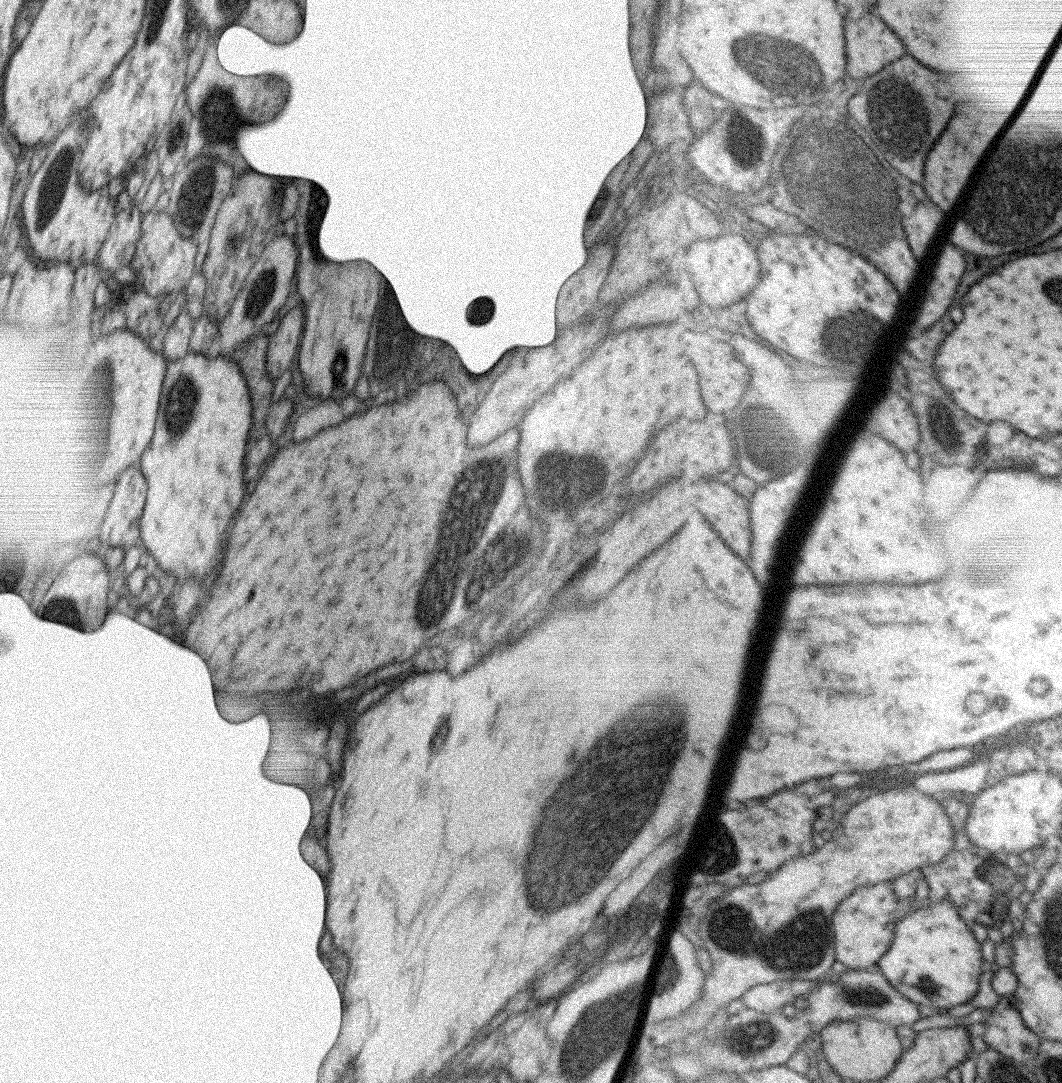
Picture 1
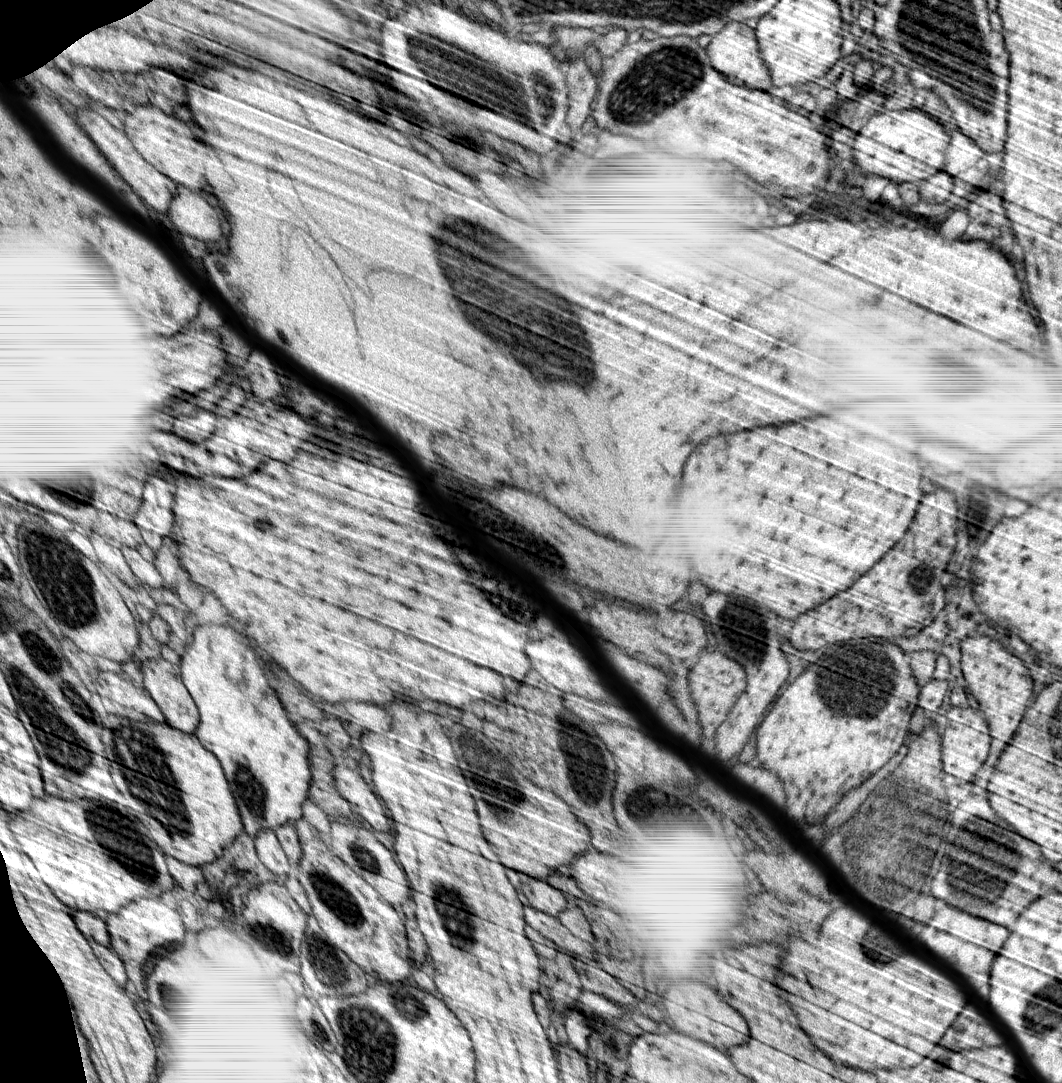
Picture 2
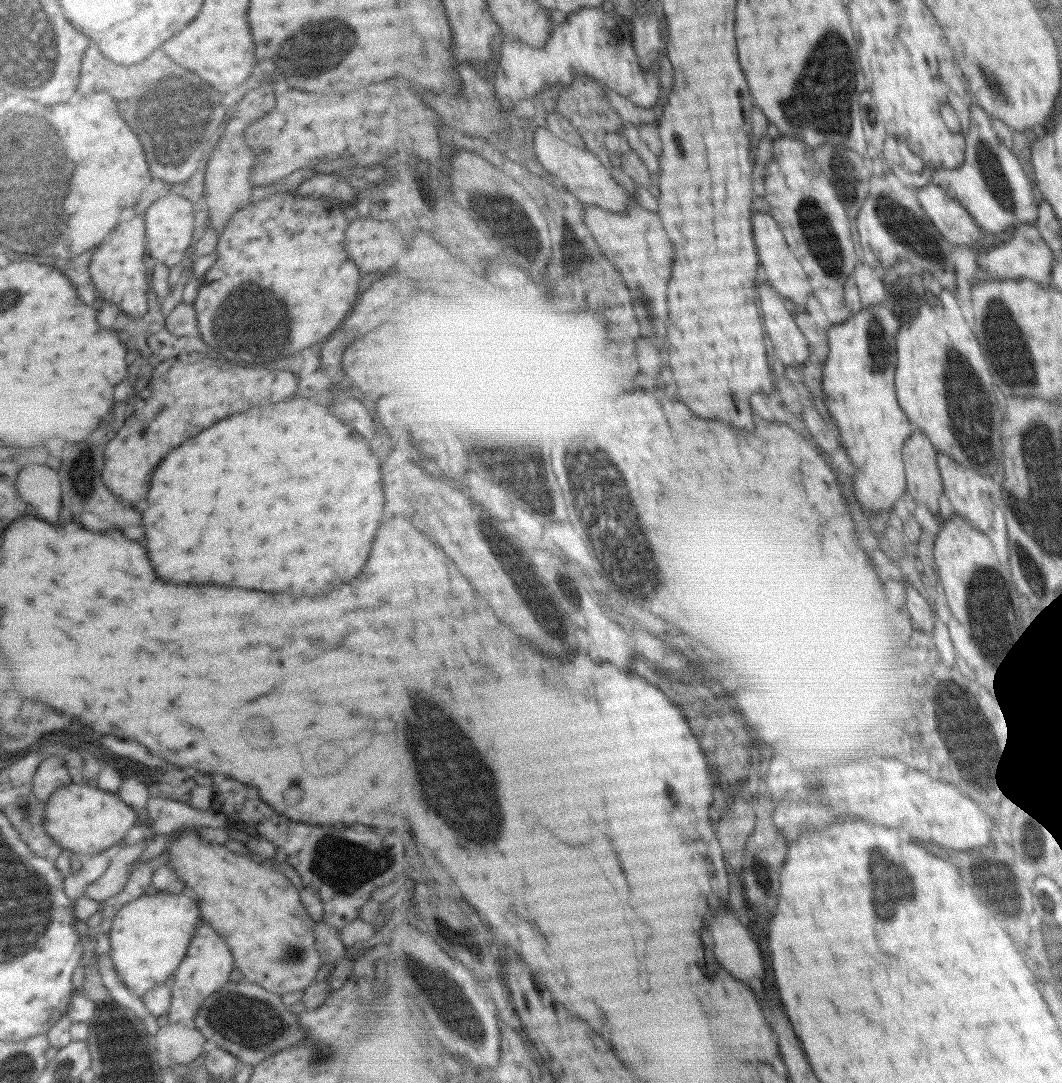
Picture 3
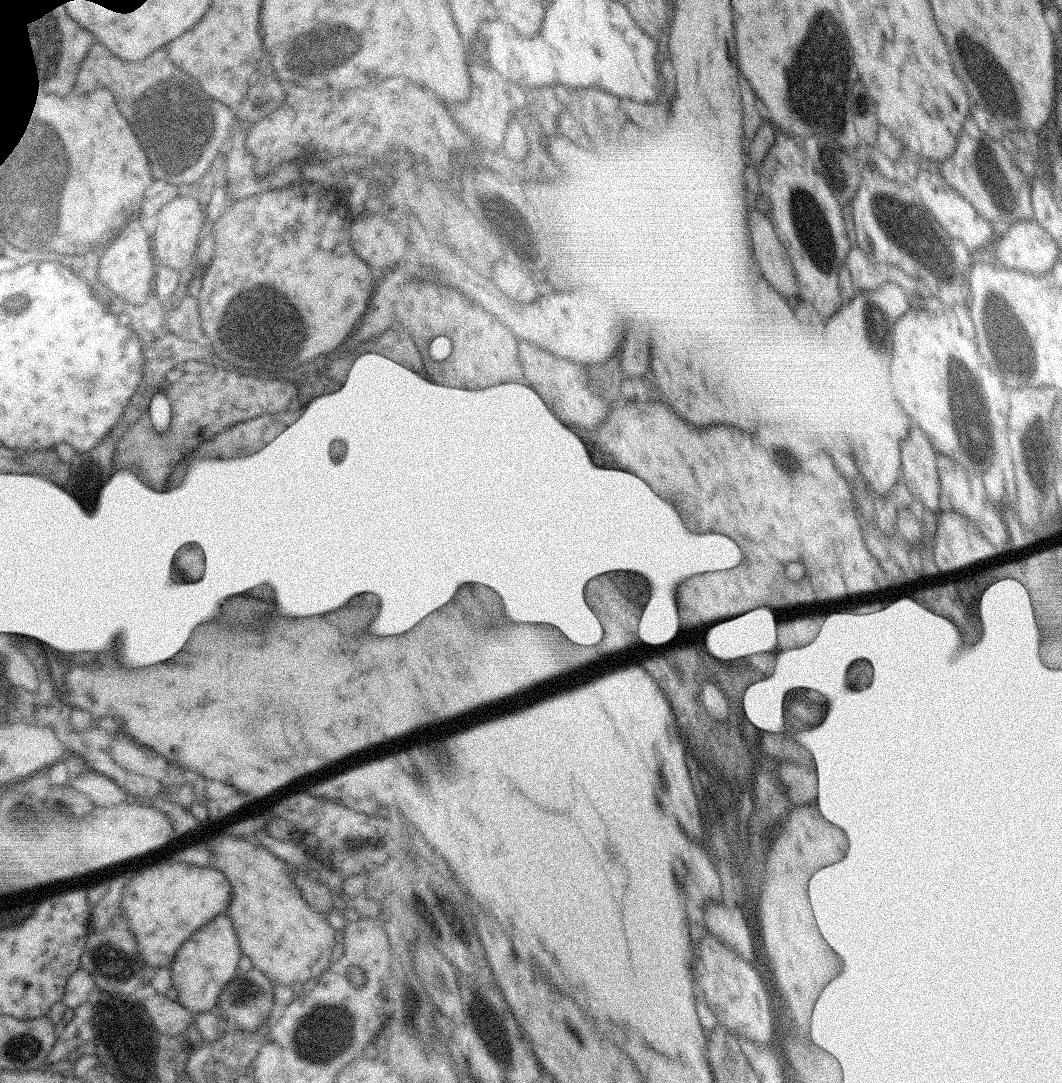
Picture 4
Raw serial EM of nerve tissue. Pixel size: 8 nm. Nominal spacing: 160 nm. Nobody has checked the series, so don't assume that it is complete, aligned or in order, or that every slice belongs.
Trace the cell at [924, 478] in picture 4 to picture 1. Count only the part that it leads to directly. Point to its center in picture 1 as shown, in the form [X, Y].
[118, 530]

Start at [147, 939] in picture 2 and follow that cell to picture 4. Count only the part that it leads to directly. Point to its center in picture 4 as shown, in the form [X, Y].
[1029, 248]

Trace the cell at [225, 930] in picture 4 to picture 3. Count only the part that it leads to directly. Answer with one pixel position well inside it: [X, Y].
[208, 964]

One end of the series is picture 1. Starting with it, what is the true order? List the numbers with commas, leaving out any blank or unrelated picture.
1, 2, 3, 4

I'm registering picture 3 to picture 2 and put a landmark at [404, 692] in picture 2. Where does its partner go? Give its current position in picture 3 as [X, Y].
[716, 421]

